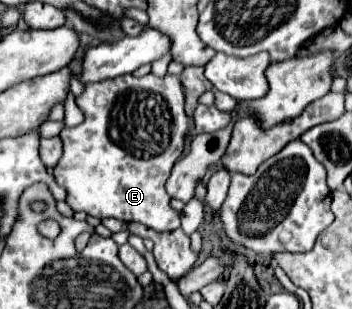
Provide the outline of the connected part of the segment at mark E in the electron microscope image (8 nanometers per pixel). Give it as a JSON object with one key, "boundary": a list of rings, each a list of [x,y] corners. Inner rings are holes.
{"boundary":[[[148,73],[144,77],[116,77],[114,81],[100,81],[86,85],[84,93],[76,99],[76,105],[84,113],[84,121],[76,127],[62,129],[60,137],[64,141],[64,153],[54,167],[54,177],[68,193],[66,203],[74,211],[86,211],[92,217],[104,219],[114,217],[120,221],[144,223],[154,231],[174,231],[180,227],[180,213],[170,207],[170,197],[164,189],[170,177],[172,165],[182,155],[188,117],[184,113],[184,93],[182,83],[176,75],[156,77]]]}

